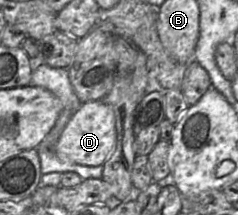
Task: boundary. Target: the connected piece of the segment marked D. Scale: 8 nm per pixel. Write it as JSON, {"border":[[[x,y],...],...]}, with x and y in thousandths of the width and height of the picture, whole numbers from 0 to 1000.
{"border":[[[437,465],[340,484],[290,558],[231,679],[239,730],[277,753],[403,777],[433,767],[487,679],[483,535]]]}

